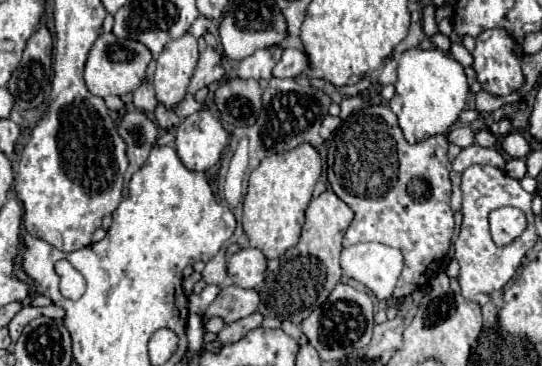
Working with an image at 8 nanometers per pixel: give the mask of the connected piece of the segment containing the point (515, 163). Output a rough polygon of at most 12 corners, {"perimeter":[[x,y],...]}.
{"perimeter":[[520,158],[506,162],[506,172],[522,180],[526,176],[526,164]]}

